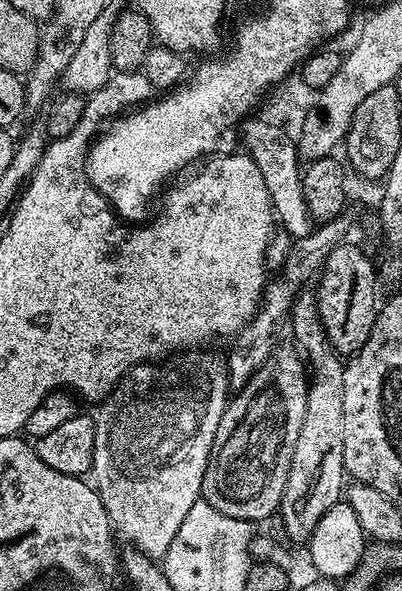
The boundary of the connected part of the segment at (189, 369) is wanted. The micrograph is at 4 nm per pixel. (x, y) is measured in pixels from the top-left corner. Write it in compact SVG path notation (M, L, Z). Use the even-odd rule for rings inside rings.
M204 354L201 358L184 358L188 356L180 356L177 362L172 362L169 366L160 366L164 364L141 364L139 366L131 366L128 371L124 374L124 379L119 382L114 389L112 389L112 393L108 395L107 398L104 399L103 402L99 403L98 409L100 411L95 411L94 417L96 420L96 427L94 428L94 460L92 461L92 468L90 471L91 477L96 477L94 479L94 485L96 490L100 494L100 499L102 500L102 504L106 508L106 512L108 513L108 519L112 522L113 527L117 531L120 530L125 534L126 537L129 538L131 545L135 547L137 550L141 550L147 558L153 560L163 559L164 553L168 551L170 548L170 543L173 542L175 534L178 532L178 528L182 528L182 520L186 520L186 515L190 513L190 508L194 508L194 504L198 501L201 501L202 498L202 480L206 476L206 464L208 463L208 457L210 456L210 452L212 451L212 445L214 444L214 436L218 432L218 424L222 420L222 412L228 407L228 403L230 401L230 391L228 388L228 368L223 357L220 358L211 358L210 355Z

